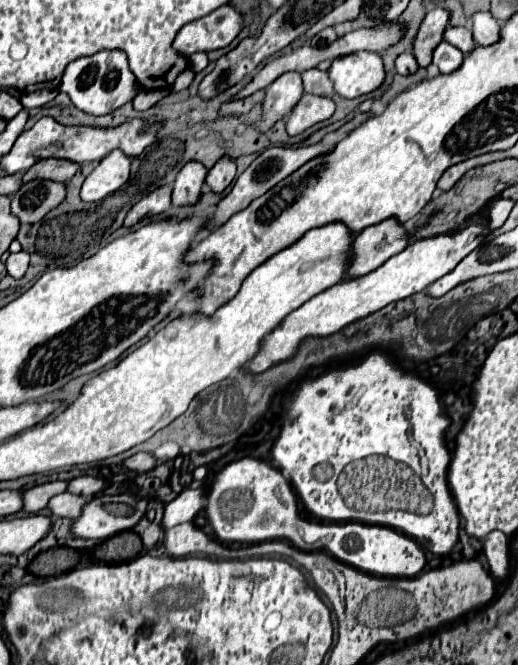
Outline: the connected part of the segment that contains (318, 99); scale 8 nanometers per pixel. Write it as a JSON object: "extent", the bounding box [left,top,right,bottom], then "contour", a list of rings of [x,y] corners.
{"extent":[287,94,335,136],"contour":[[[303,94],[303,100],[299,100],[299,106],[291,110],[291,116],[287,116],[287,134],[295,136],[307,130],[309,126],[331,118],[335,112],[335,102],[327,96],[311,96]]]}

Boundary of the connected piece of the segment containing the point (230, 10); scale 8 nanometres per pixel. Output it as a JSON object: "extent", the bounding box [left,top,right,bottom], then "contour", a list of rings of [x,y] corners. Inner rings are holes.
{"extent":[173,6,241,56],"contour":[[[221,6],[211,14],[185,24],[175,40],[173,50],[183,56],[225,48],[241,30],[241,14],[233,6]]]}

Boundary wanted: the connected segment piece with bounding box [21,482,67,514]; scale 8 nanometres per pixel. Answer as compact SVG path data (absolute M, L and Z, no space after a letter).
M47 482L47 484L41 484L41 486L25 490L21 494L21 498L23 498L23 510L29 512L29 514L43 510L47 506L49 498L53 498L55 494L65 492L65 488L67 488L67 482Z

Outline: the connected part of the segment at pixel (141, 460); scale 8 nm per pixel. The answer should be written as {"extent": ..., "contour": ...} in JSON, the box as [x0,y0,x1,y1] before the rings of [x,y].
{"extent":[123,452,157,474],"contour":[[[139,452],[139,454],[131,456],[131,458],[127,458],[127,460],[123,462],[123,466],[125,466],[127,470],[139,474],[139,472],[147,472],[147,470],[155,468],[157,462],[155,462],[155,458],[153,458],[151,454],[147,454],[147,452]]]}

